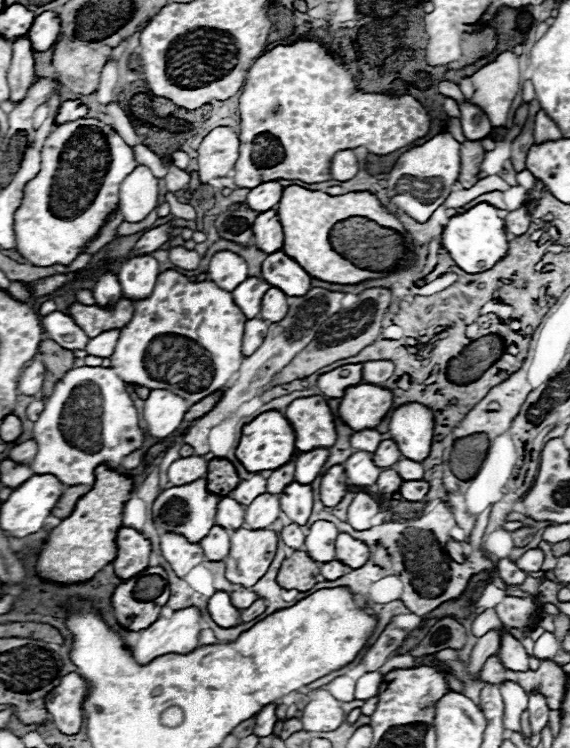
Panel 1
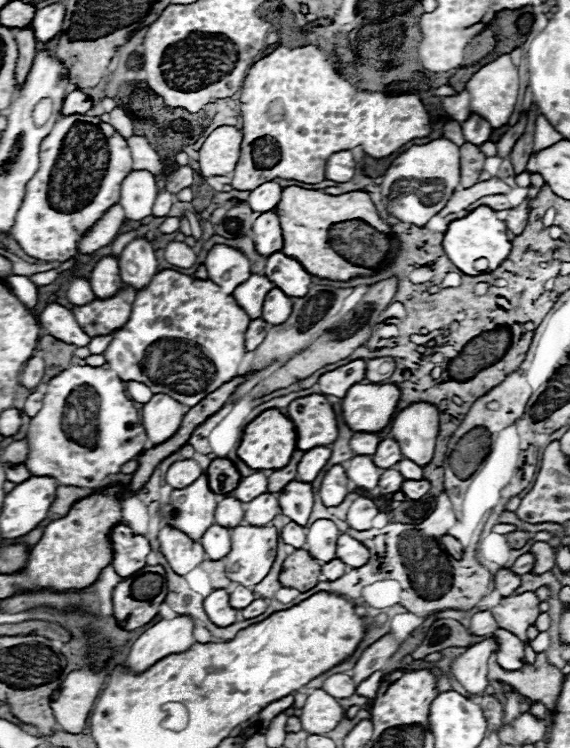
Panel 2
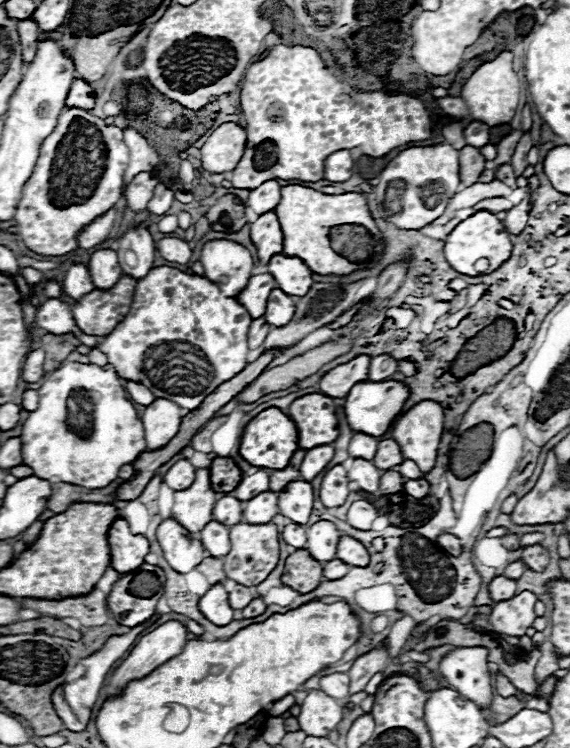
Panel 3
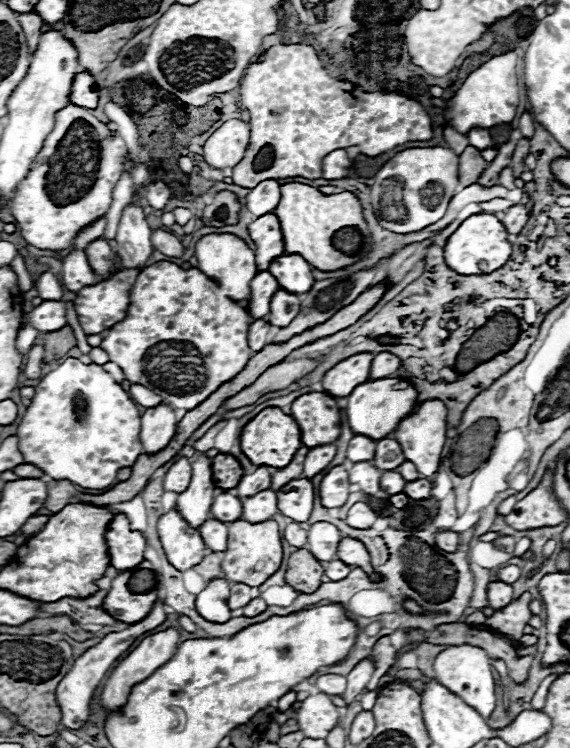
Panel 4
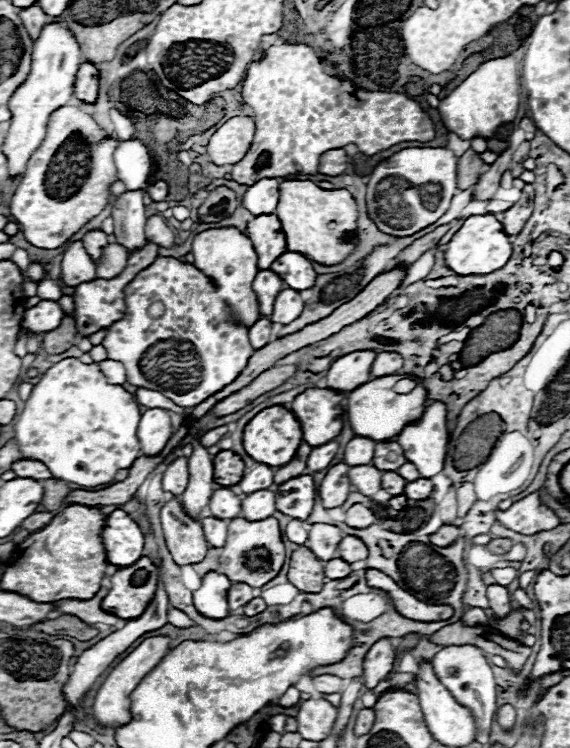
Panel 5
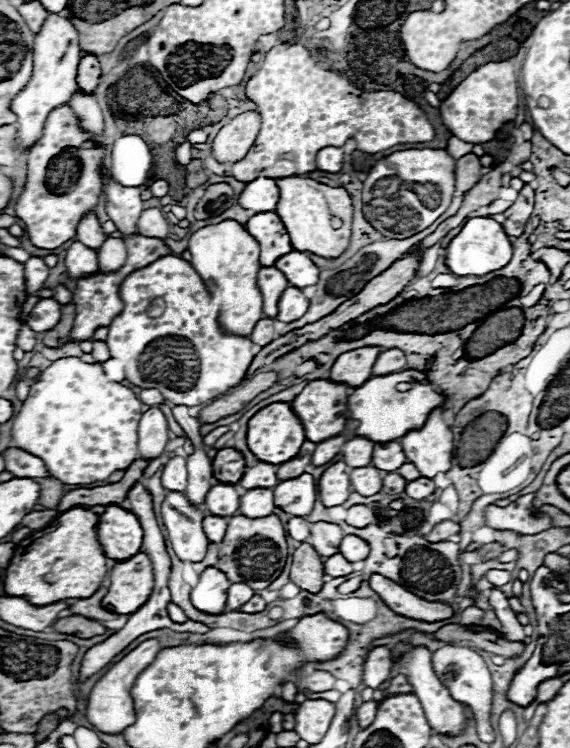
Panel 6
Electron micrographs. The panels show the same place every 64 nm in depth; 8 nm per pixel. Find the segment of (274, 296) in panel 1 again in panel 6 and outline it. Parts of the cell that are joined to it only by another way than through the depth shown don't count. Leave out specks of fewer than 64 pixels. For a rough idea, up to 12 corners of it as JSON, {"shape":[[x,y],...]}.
{"shape":[[288,286],[278,300],[276,320],[288,324],[308,310],[300,288]]}

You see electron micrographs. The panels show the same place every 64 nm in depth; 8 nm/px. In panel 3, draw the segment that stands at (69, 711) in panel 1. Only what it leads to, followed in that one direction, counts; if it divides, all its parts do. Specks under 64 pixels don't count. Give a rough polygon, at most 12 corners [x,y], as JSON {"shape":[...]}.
{"shape":[[148,622],[112,636],[54,690],[62,726],[82,732],[108,670]]}

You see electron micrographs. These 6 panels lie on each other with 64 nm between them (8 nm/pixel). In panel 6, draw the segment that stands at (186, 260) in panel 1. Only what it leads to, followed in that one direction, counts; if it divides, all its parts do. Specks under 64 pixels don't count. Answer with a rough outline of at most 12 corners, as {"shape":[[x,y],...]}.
{"shape":[[158,208],[144,210],[142,236],[166,240],[170,224]]}

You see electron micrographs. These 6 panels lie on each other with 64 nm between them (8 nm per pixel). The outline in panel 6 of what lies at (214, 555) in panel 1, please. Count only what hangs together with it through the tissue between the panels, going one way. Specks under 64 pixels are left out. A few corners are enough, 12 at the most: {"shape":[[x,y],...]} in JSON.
{"shape":[[206,516],[206,538],[212,544],[224,540],[228,518]]}

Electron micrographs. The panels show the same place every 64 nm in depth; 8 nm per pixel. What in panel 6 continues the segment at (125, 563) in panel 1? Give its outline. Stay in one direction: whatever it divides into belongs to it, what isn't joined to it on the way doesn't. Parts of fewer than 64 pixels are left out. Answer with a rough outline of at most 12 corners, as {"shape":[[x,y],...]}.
{"shape":[[110,504],[98,540],[108,558],[140,552],[142,526],[132,512]]}

